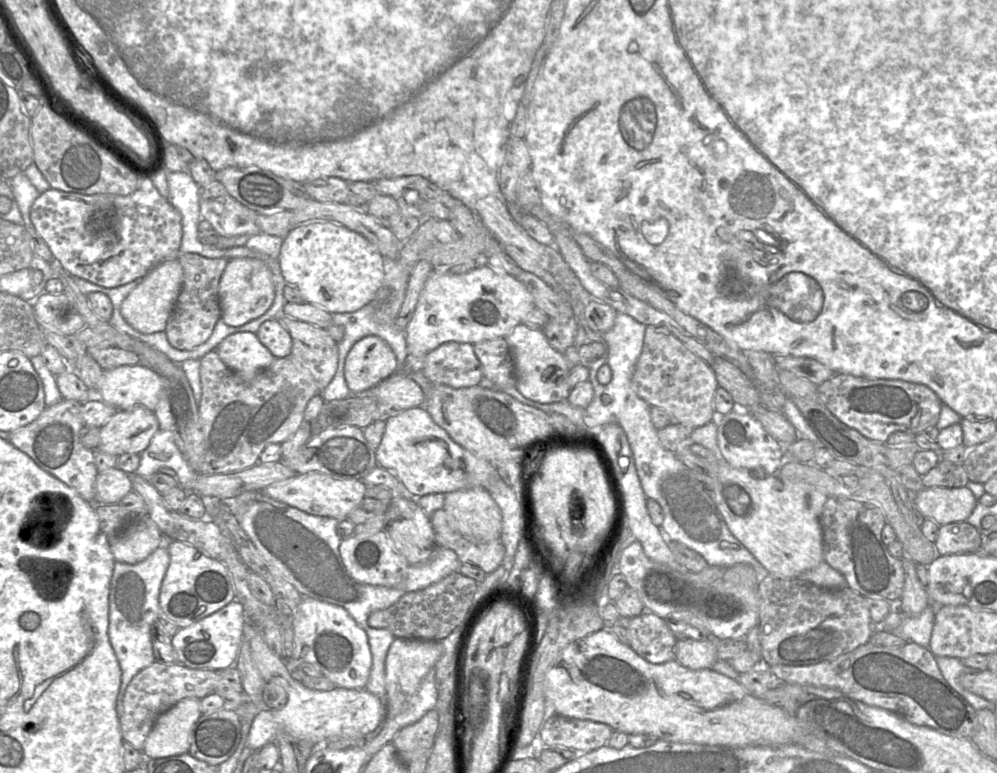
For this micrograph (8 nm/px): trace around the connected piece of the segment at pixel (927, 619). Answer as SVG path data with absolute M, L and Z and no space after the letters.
M931 604L918 616L904 617L900 626L891 633L903 638L906 642L929 648L935 615L940 607L942 607L940 604Z

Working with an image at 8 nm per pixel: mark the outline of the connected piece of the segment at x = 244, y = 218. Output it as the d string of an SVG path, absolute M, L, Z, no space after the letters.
M214 181L205 187L201 187L199 207L201 218L207 220L220 236L251 236L261 233L256 223L258 213L234 199L219 181Z

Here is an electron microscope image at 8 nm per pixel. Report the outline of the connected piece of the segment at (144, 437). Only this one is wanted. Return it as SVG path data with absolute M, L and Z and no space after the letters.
M145 407L117 409L100 428L100 443L96 450L116 456L125 453L141 454L159 429L155 413Z

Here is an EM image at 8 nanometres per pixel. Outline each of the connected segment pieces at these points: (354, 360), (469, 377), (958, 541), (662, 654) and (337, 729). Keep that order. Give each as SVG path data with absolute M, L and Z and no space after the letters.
M375 335L354 343L344 362L344 378L352 394L374 387L397 371L398 362L393 350Z
M446 342L425 356L421 370L432 385L464 388L478 385L482 366L470 343Z
M967 521L952 522L940 526L934 542L940 556L974 554L981 548L980 532Z
M645 610L629 619L627 630L629 646L646 661L662 664L675 660L674 647L678 639L664 618Z
M246 621L245 633L250 641L251 654L263 679L284 687L288 701L280 710L262 710L253 719L246 746L259 751L266 744L274 742L279 732L286 732L295 742L322 745L333 737L364 737L385 722L387 705L366 688L350 689L336 687L329 691L313 690L291 677L285 660L271 651L263 633Z

